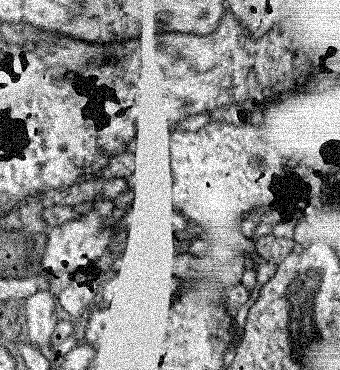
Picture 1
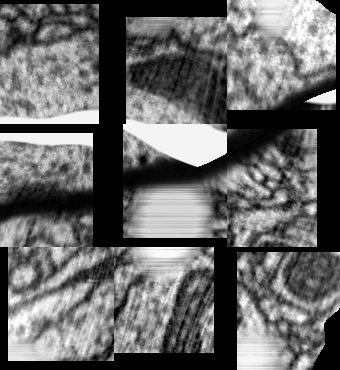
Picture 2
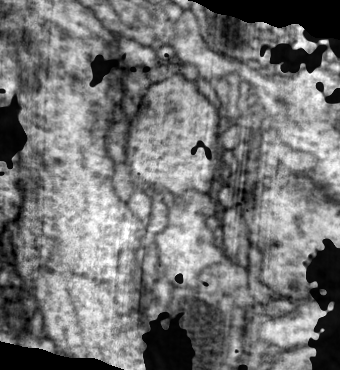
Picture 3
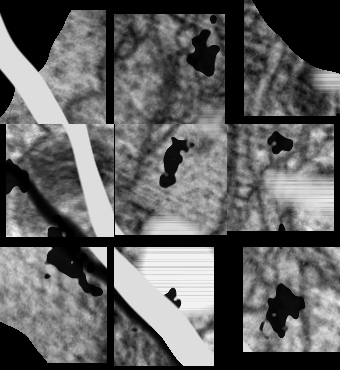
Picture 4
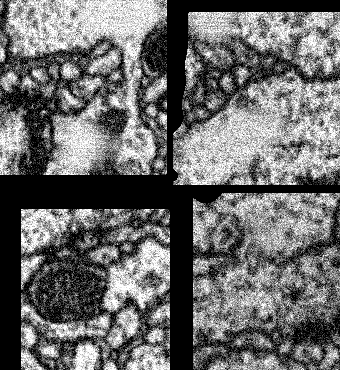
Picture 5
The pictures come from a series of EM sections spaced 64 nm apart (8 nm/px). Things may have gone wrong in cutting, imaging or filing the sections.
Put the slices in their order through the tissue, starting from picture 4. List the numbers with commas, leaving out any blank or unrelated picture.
4, 2, 1, 5, 3

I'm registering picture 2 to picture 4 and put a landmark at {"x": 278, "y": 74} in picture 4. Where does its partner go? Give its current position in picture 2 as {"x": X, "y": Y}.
{"x": 291, "y": 228}

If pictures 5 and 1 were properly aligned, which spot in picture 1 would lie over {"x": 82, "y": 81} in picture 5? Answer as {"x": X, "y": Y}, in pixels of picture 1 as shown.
{"x": 275, "y": 241}

